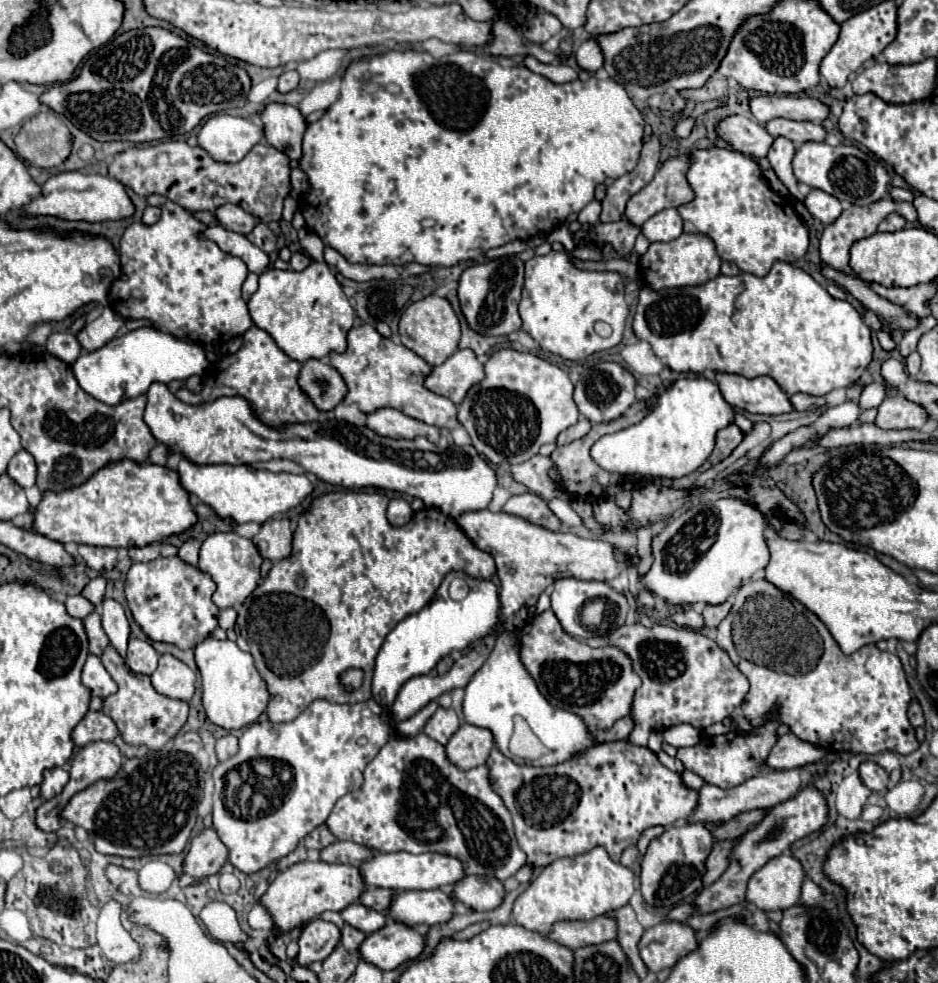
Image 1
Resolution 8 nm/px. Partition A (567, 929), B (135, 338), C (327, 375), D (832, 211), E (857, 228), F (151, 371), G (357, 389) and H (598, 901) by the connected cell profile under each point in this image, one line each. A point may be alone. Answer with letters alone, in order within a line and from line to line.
A
B F
C
D
E
G
H

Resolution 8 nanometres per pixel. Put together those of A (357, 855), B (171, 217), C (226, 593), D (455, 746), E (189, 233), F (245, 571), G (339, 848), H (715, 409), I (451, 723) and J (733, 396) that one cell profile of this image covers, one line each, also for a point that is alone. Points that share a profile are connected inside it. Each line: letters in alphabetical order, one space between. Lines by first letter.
A G
B E
C F
D
H
I
J

